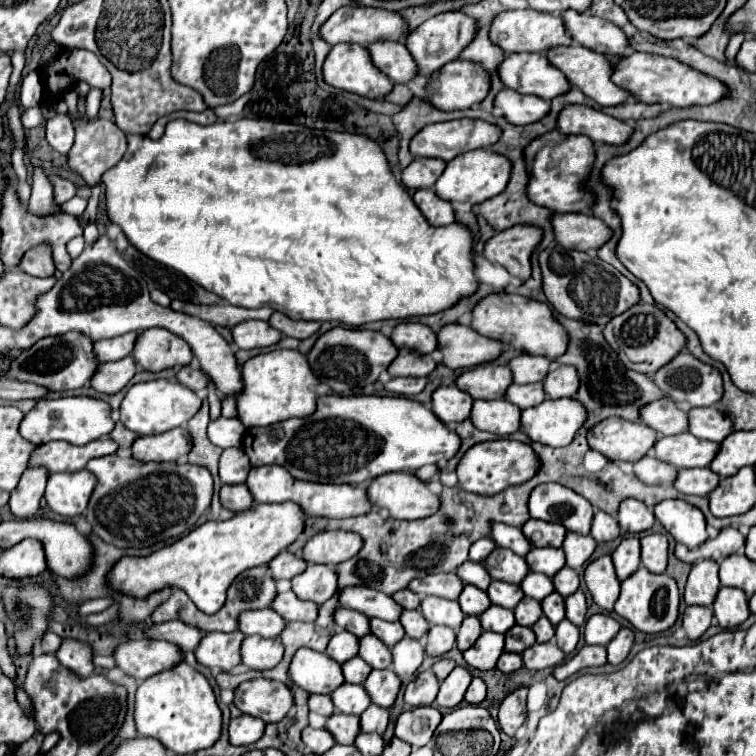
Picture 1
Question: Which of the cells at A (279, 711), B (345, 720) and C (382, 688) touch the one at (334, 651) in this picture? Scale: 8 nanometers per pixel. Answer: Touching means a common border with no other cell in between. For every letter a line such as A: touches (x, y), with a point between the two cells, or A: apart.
A: apart
B: apart
C: apart

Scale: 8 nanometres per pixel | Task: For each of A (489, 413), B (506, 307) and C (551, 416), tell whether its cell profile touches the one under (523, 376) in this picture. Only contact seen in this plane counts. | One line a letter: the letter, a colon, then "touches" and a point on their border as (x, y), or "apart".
A: apart
B: touches (538, 355)
C: apart

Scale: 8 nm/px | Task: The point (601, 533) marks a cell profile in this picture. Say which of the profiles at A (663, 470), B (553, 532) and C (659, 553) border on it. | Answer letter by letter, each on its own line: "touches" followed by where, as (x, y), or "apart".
A: apart
B: apart
C: apart

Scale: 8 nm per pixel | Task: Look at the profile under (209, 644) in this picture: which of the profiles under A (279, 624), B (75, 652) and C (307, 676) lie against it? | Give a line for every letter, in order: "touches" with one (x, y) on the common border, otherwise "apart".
A: touches (242, 632)
B: apart
C: apart

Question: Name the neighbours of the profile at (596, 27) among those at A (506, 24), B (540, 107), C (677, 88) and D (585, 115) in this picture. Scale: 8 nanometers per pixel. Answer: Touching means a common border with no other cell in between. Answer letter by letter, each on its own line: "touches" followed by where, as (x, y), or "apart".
A: touches (566, 29)
B: apart
C: touches (620, 56)
D: apart

